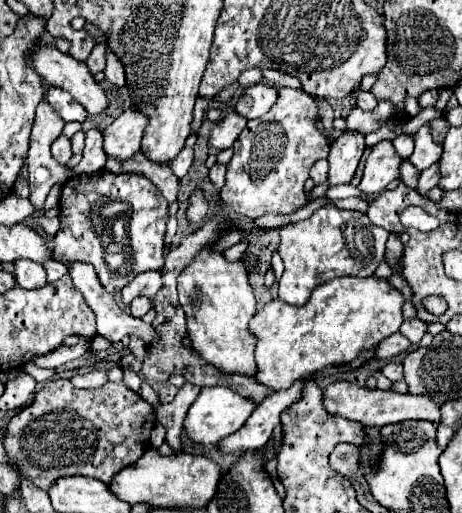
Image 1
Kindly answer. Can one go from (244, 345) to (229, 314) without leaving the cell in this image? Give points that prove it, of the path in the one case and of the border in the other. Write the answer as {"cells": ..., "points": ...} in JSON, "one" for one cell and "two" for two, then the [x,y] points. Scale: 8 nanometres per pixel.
{"cells":"one","points":[[230,334]]}

